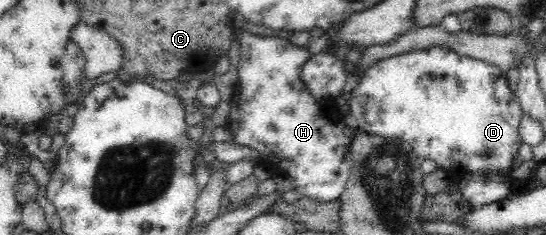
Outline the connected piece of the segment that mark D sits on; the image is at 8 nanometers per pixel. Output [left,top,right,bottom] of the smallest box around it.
[350,46,523,177]

